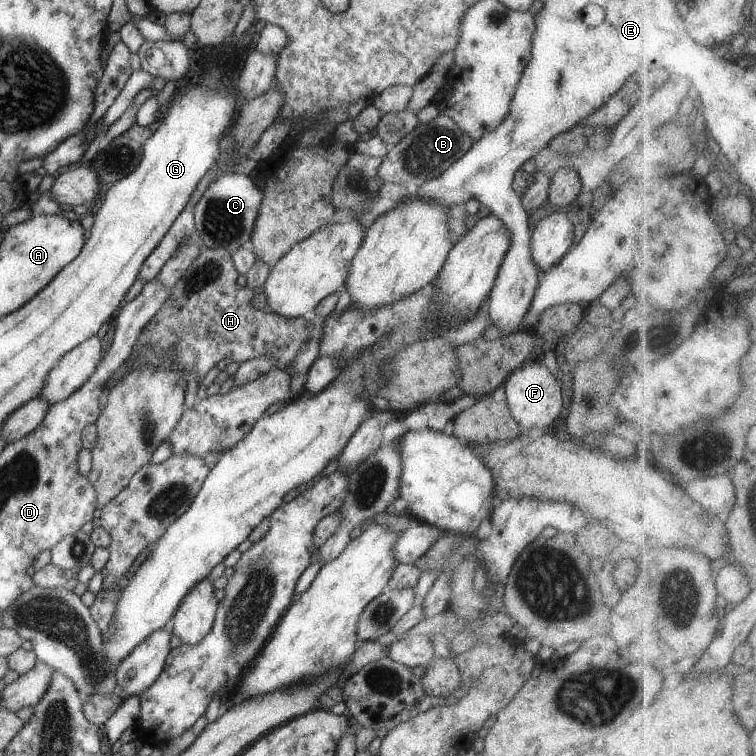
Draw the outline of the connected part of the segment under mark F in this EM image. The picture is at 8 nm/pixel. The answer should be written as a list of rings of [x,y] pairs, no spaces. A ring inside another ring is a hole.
[[[537,359],[527,362],[512,372],[503,383],[506,391],[506,404],[512,417],[520,424],[524,433],[548,431],[548,426],[557,420],[564,410],[561,386],[556,374],[552,373]]]

